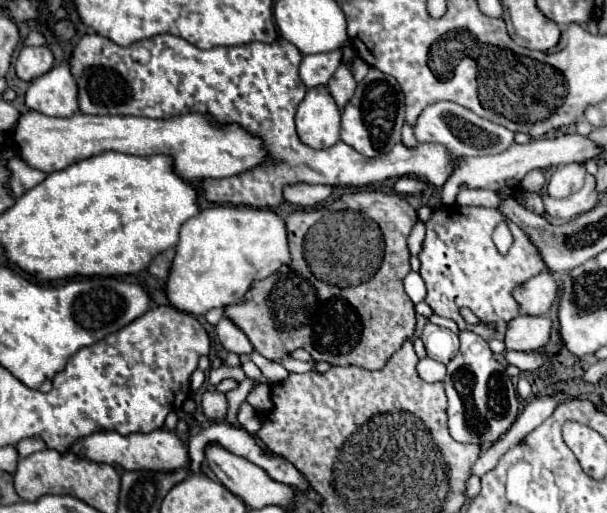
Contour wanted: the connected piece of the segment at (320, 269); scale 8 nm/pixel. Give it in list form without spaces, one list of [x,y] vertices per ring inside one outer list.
[[[382,191],[350,193],[324,207],[290,213],[286,217],[286,227],[292,263],[282,267],[278,285],[270,293],[268,303],[256,305],[254,301],[244,301],[230,305],[226,307],[226,317],[246,333],[260,355],[272,361],[280,361],[302,347],[316,361],[328,361],[330,365],[382,369],[400,345],[414,335],[416,327],[414,303],[402,285],[402,279],[410,271],[406,241],[416,221],[416,209],[404,197]]]

